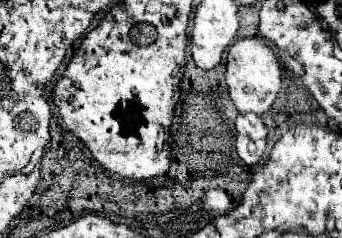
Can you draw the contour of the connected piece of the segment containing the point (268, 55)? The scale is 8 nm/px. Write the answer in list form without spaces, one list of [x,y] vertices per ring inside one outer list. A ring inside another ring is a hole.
[[[255,38],[237,40],[229,48],[229,54],[227,54],[225,82],[229,86],[231,100],[241,114],[253,112],[253,114],[263,116],[265,112],[271,110],[271,106],[281,90],[281,68],[279,68],[275,52],[267,44],[261,44]]]

